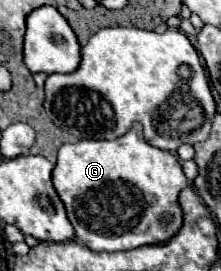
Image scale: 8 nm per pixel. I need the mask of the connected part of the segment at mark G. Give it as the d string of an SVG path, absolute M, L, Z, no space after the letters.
M139 122L115 140L63 144L53 170L53 186L67 208L77 240L93 252L123 252L171 240L183 226L179 192L187 184L177 156L147 144Z

